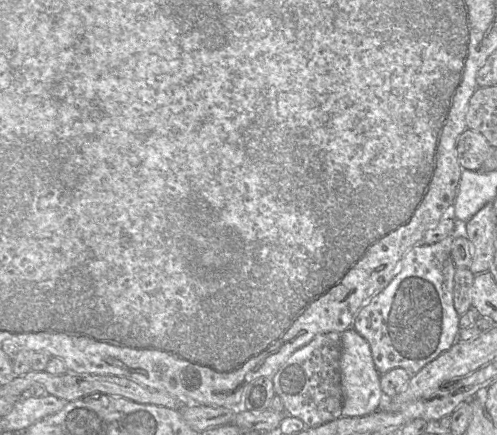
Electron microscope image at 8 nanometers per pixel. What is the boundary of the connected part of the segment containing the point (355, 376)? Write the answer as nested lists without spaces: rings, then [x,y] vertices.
[[[353,327],[341,334],[340,370],[343,390],[343,416],[366,416],[382,406],[385,396],[380,386],[381,374],[375,367],[370,344]]]

